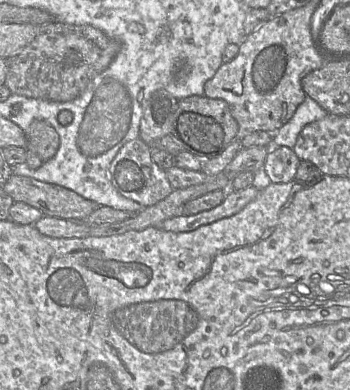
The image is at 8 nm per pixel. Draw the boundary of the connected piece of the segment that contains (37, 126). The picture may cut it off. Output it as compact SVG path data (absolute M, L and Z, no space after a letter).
M34 120L26 131L26 149L35 153L42 162L56 154L60 139L55 129L42 120Z

